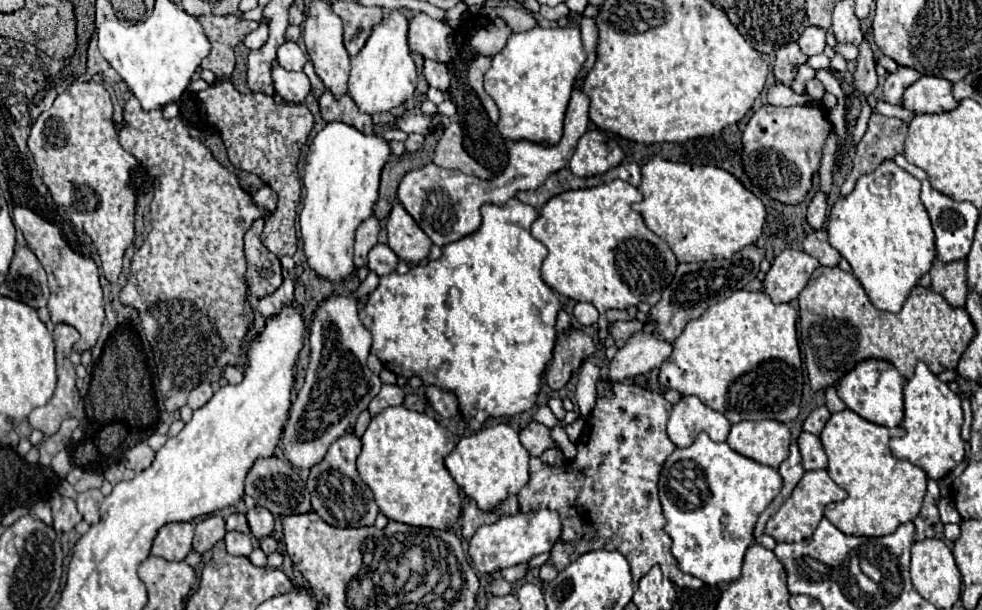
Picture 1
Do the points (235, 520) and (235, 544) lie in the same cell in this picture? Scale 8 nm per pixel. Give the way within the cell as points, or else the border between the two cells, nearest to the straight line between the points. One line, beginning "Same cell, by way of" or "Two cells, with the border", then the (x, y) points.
Two cells, with the border (227, 531), (238, 531), (242, 532), (242, 534), (247, 534), (251, 536)

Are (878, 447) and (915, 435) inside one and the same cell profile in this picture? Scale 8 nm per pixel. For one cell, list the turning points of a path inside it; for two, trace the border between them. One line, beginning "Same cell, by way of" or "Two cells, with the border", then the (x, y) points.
Two cells, with the border (903, 425), (905, 435), (890, 440), (890, 450), (896, 458), (908, 460), (914, 466), (919, 466), (922, 470), (925, 470), (929, 479)

